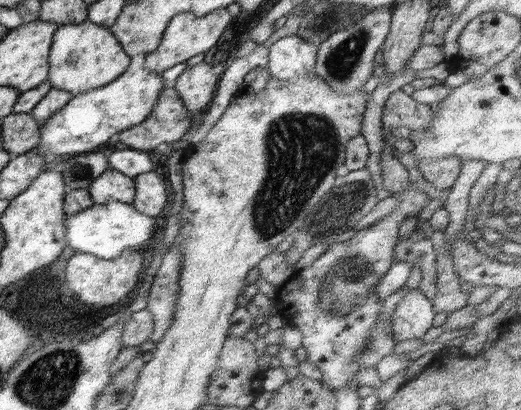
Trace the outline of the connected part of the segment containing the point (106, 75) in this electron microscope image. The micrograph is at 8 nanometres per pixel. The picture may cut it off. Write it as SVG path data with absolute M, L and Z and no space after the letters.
M85 20L78 24L58 24L49 51L48 82L57 89L77 95L115 81L132 60L125 54L110 28Z

